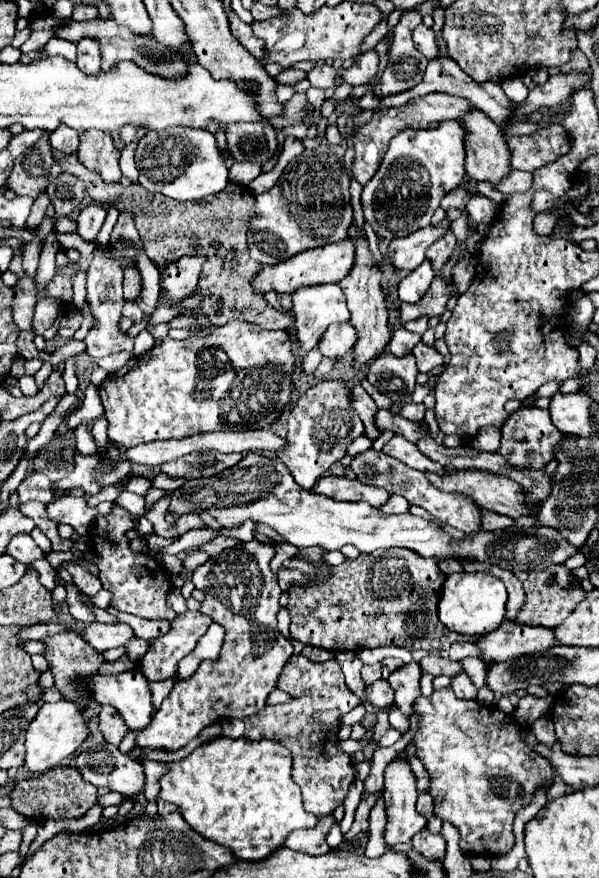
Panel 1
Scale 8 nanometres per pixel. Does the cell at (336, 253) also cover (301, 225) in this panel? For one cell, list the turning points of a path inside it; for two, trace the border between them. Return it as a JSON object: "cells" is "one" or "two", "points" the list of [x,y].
{"cells":"two","points":[[295,256],[300,255],[300,253],[304,251],[312,251],[312,249],[315,248],[325,247],[325,244],[340,243],[340,241],[348,239]]}

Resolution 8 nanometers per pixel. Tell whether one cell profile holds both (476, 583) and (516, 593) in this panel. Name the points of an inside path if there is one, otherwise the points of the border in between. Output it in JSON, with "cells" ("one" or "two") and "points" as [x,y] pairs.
{"cells":"two","points":[[464,571],[468,573],[482,572],[492,574],[503,581],[508,592],[506,619]]}

